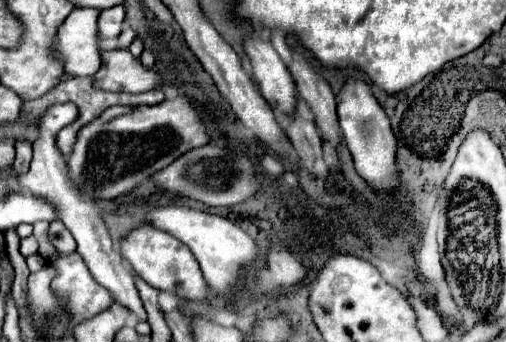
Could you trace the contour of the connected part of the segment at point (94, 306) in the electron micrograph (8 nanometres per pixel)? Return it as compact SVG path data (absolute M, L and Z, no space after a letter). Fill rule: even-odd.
M72 252L68 256L60 256L54 266L58 274L52 280L52 288L60 298L68 298L68 310L76 314L76 320L92 318L112 304L112 294L102 288L92 274L88 274L80 254Z

